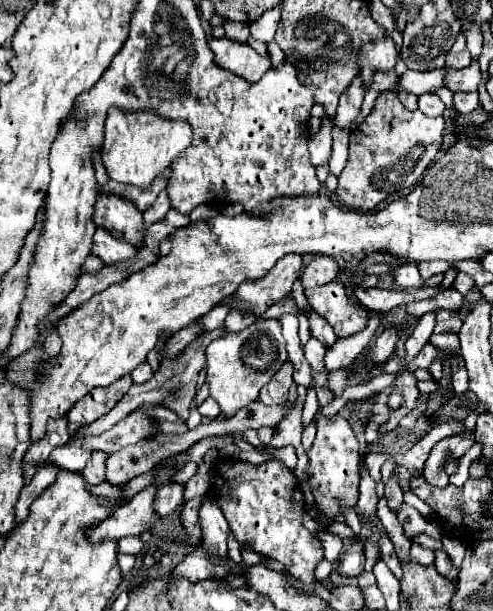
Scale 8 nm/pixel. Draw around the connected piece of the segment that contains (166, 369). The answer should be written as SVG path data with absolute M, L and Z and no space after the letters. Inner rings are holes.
M216 329L216 331L208 331L208 333L202 333L196 341L192 341L192 345L188 345L184 349L184 353L170 361L170 359L162 359L162 365L160 369L156 371L156 375L148 381L148 383L142 383L142 385L132 385L130 391L122 397L122 401L110 411L106 413L106 417L100 417L98 421L94 421L92 425L86 425L80 429L80 435L82 431L84 433L90 433L90 435L100 435L104 431L108 431L112 425L116 425L118 421L122 421L126 415L130 415L132 411L140 409L142 405L164 405L168 409L172 409L182 421L186 421L190 417L190 409L192 409L192 399L196 395L196 379L198 379L198 373L200 369L204 367L206 363L206 357L204 357L204 349L210 341L218 339L224 335L224 329Z

